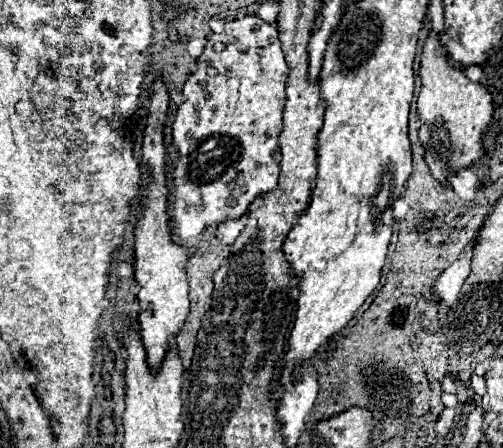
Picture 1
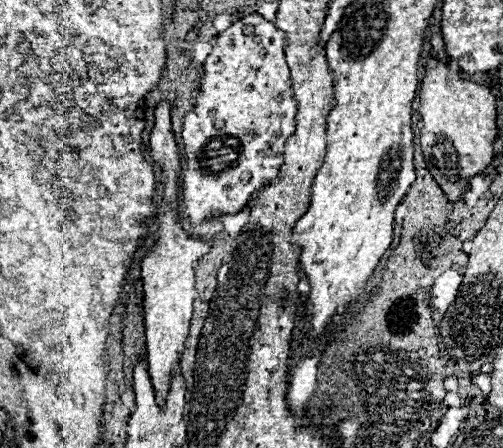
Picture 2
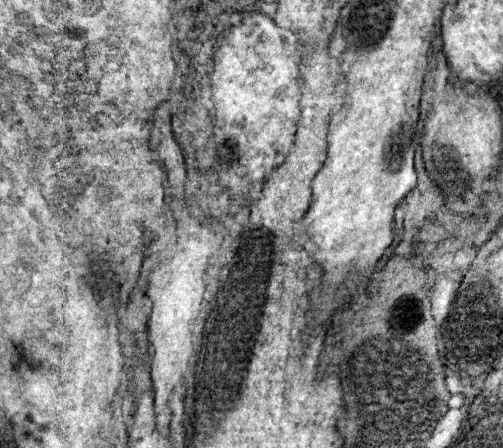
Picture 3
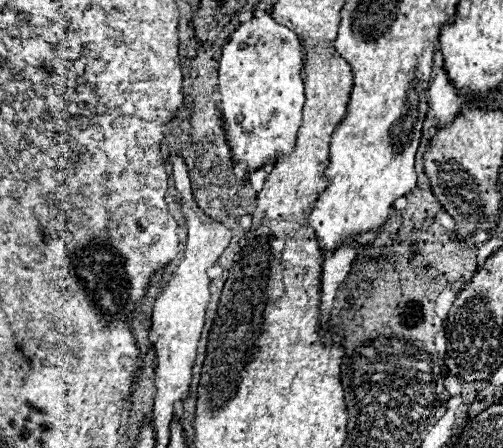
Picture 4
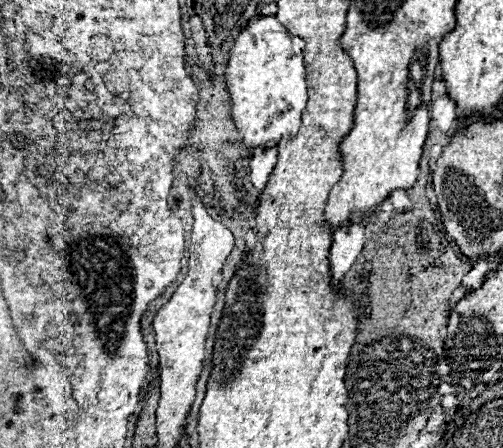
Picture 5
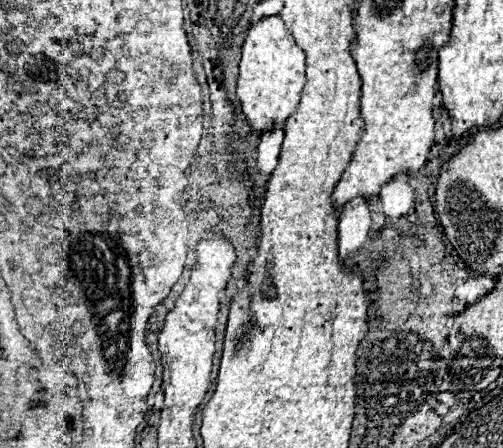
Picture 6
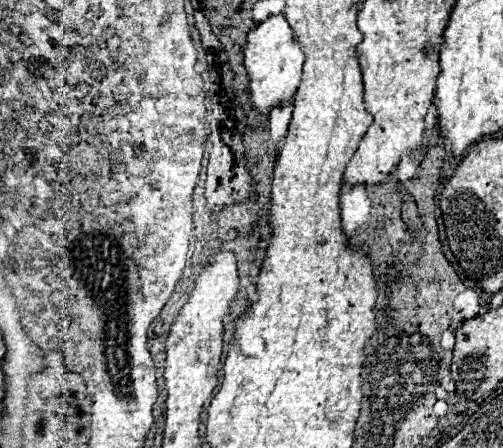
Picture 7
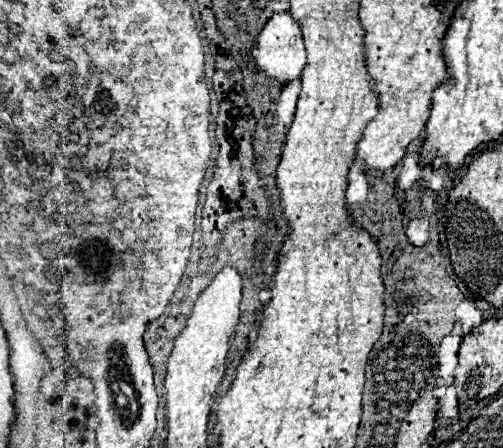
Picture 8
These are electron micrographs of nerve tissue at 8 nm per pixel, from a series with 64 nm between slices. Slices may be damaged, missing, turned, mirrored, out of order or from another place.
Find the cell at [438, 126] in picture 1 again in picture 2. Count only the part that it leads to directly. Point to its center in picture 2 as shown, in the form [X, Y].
[458, 119]

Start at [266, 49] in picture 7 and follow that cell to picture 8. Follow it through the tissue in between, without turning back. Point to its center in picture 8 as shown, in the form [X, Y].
[279, 52]

